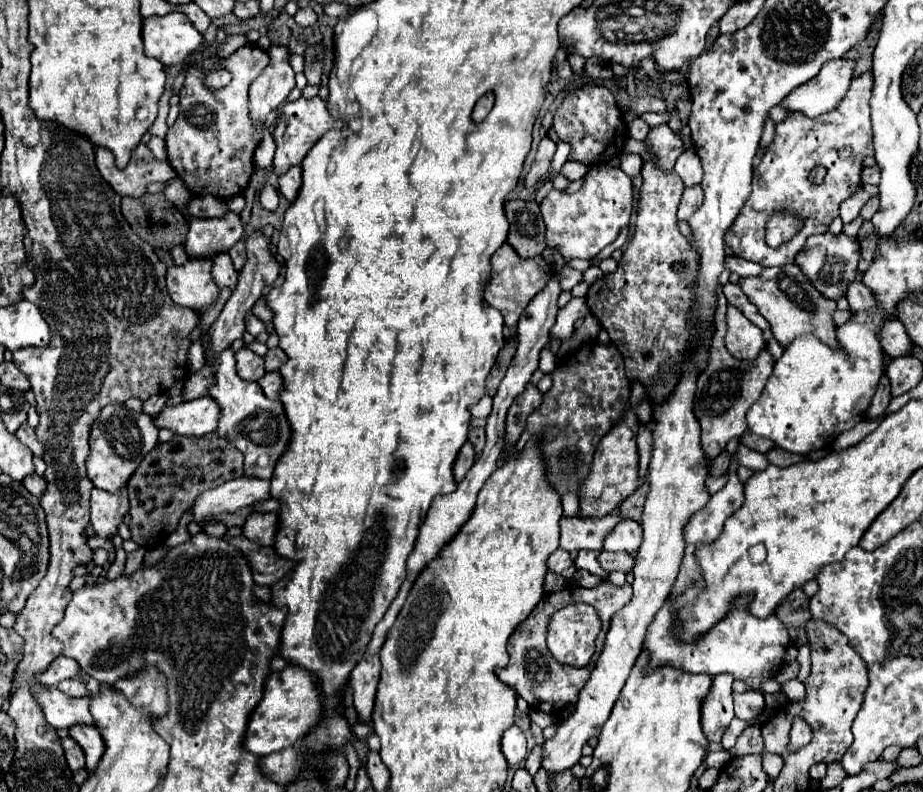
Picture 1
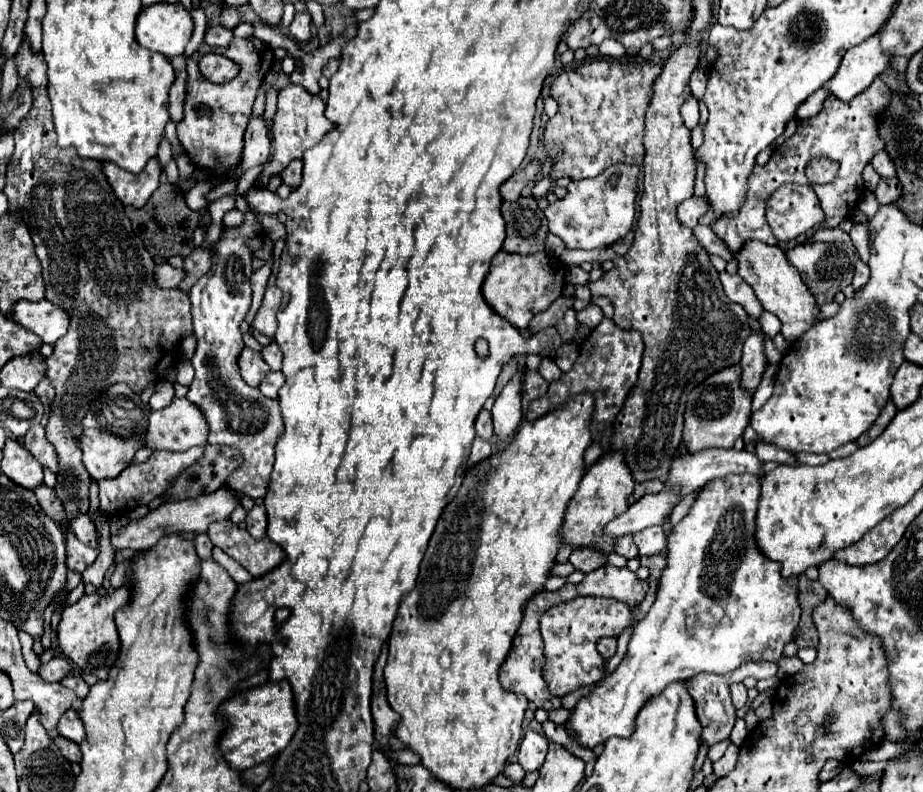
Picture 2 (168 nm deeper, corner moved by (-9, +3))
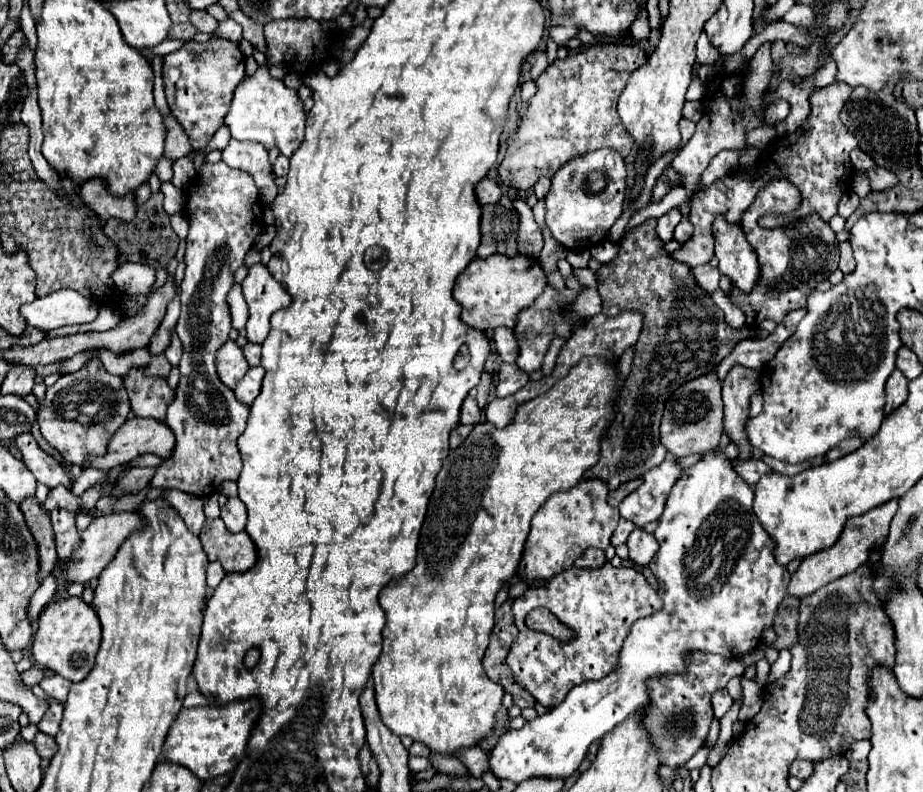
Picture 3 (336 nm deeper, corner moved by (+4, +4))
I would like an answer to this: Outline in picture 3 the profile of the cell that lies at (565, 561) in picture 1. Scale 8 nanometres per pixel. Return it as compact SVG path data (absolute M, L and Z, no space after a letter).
M591 547L591 549L587 549L587 551L575 561L575 565L577 565L577 567L603 567L605 561L607 561L607 559L605 559L605 551Z

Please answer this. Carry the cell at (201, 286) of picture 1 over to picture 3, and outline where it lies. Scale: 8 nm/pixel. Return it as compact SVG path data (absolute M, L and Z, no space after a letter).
M121 263L113 273L113 283L121 293L147 293L155 283L155 269L143 263Z

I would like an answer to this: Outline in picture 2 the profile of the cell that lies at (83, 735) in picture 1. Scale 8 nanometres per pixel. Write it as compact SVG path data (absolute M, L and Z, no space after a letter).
M72 708L72 710L68 710L68 712L60 718L58 732L60 732L64 738L68 738L68 740L72 740L72 742L76 742L76 744L84 742L86 730L84 730L84 722L80 722L78 710Z

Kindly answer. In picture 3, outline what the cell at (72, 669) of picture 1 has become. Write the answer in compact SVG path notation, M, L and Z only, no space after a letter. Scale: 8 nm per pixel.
M31 667L31 669L27 669L27 671L21 673L21 681L23 681L25 687L37 685L41 679L43 679L43 671L39 667Z

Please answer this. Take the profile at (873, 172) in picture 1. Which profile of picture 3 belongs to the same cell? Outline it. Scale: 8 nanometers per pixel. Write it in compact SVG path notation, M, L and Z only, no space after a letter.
M853 149L853 151L851 151L851 163L853 163L853 167L859 169L859 171L865 171L865 169L875 167L873 159L871 159L867 153L863 153L861 149Z

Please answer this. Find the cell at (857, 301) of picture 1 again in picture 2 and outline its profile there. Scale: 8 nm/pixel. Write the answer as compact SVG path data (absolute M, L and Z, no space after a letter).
M858 260L858 262L856 262L856 274L854 274L854 280L852 280L852 288L854 288L854 290L860 290L862 286L866 286L868 278L870 278L868 264L864 264L864 262Z

